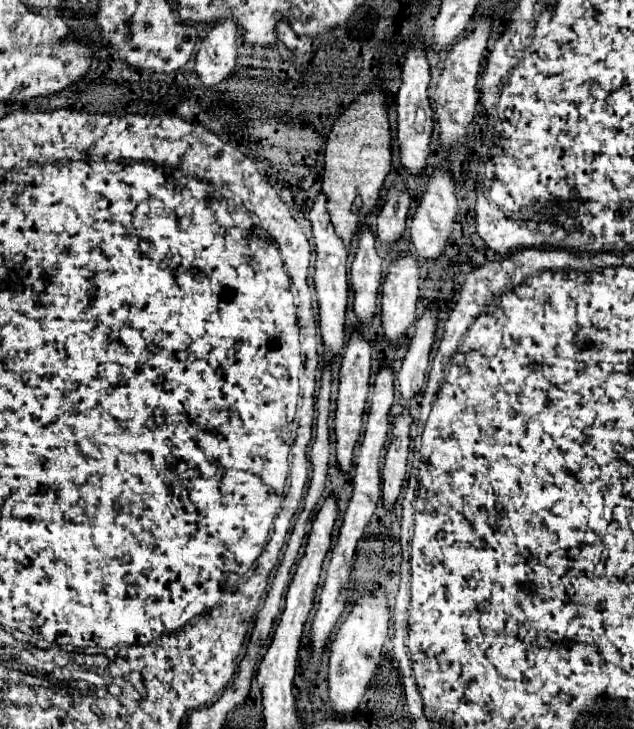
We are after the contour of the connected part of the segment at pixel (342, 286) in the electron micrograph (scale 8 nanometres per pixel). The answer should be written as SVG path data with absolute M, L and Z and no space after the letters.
M319 194L315 198L309 218L313 224L313 238L317 244L317 262L315 262L313 282L315 282L317 300L319 300L319 328L321 328L323 342L339 354L341 348L345 346L343 324L345 324L345 308L347 308L347 246L335 234L333 222L327 212L327 196L325 194Z

